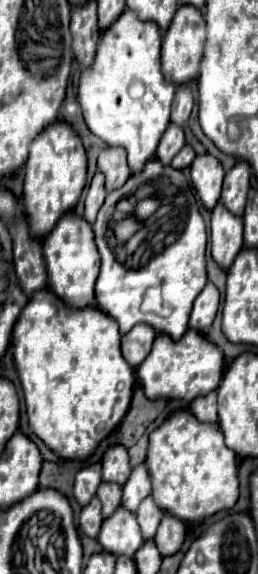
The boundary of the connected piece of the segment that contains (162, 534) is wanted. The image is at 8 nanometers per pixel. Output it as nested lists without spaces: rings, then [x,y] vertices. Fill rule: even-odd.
[[[165,514],[155,536],[155,546],[159,548],[159,554],[173,556],[175,552],[181,550],[183,540],[185,540],[185,524],[173,518],[171,514]]]

